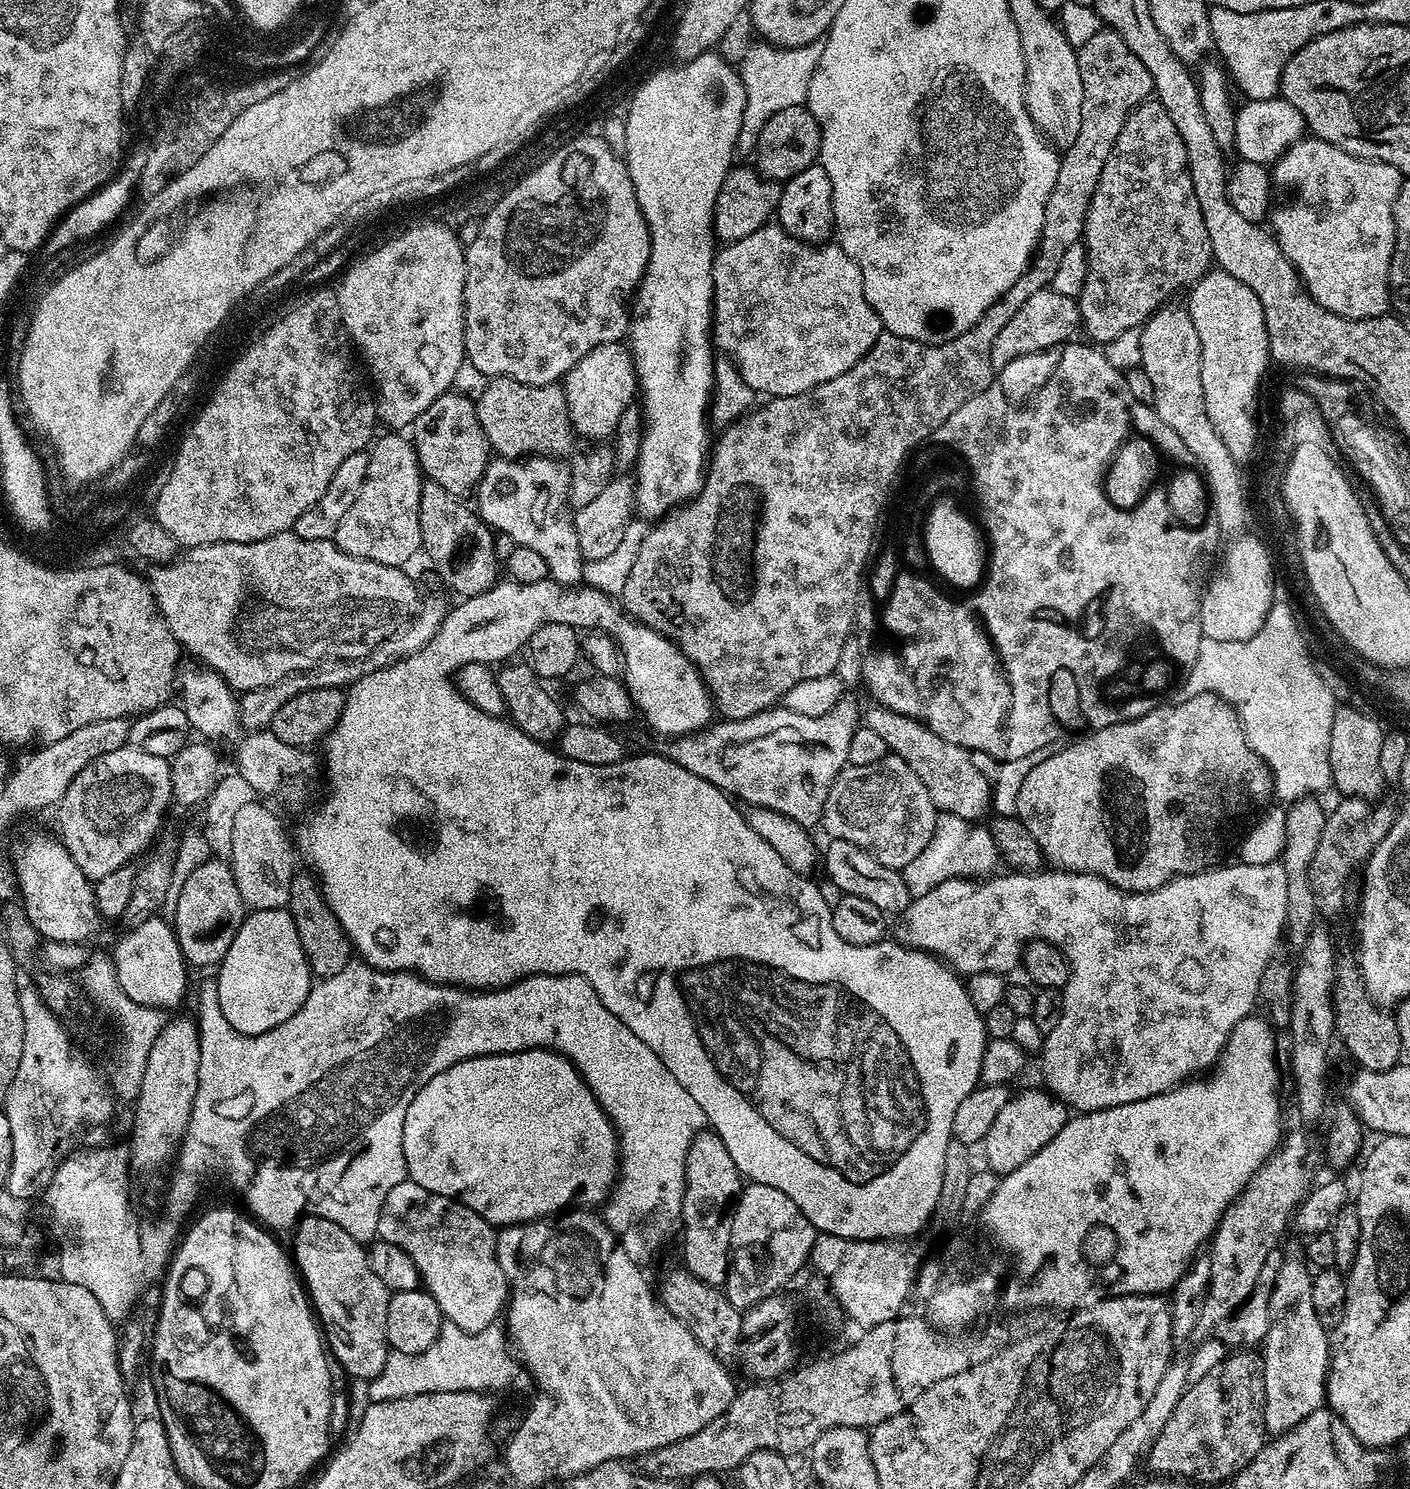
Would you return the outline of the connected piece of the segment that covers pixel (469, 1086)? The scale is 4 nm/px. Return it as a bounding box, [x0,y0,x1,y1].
[402,1048,618,1226]

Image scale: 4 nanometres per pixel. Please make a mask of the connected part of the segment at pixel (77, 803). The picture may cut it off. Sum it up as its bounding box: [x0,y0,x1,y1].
[56,744,173,882]

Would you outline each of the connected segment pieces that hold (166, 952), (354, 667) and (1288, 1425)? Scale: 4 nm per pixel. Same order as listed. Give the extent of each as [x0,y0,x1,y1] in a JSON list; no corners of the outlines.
[[110,915,189,1010],[238,598,448,732],[1262,1259,1330,1437]]

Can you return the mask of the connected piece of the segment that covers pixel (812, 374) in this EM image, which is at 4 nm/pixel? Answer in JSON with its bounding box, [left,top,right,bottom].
[712,222,882,397]

